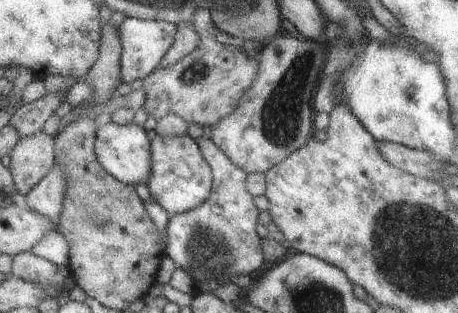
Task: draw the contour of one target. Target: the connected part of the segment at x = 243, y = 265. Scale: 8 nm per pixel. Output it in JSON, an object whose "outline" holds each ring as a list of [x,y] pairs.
{"outline":[[[204,135],[195,141],[202,158],[211,170],[211,189],[208,196],[198,206],[183,213],[171,215],[165,226],[164,254],[172,260],[175,268],[181,268],[192,278],[197,292],[212,293],[220,285],[232,283],[240,275],[255,275],[265,262],[260,239],[254,231],[256,217],[260,214],[252,203],[253,196],[246,190],[246,173],[239,169],[210,139]]]}

